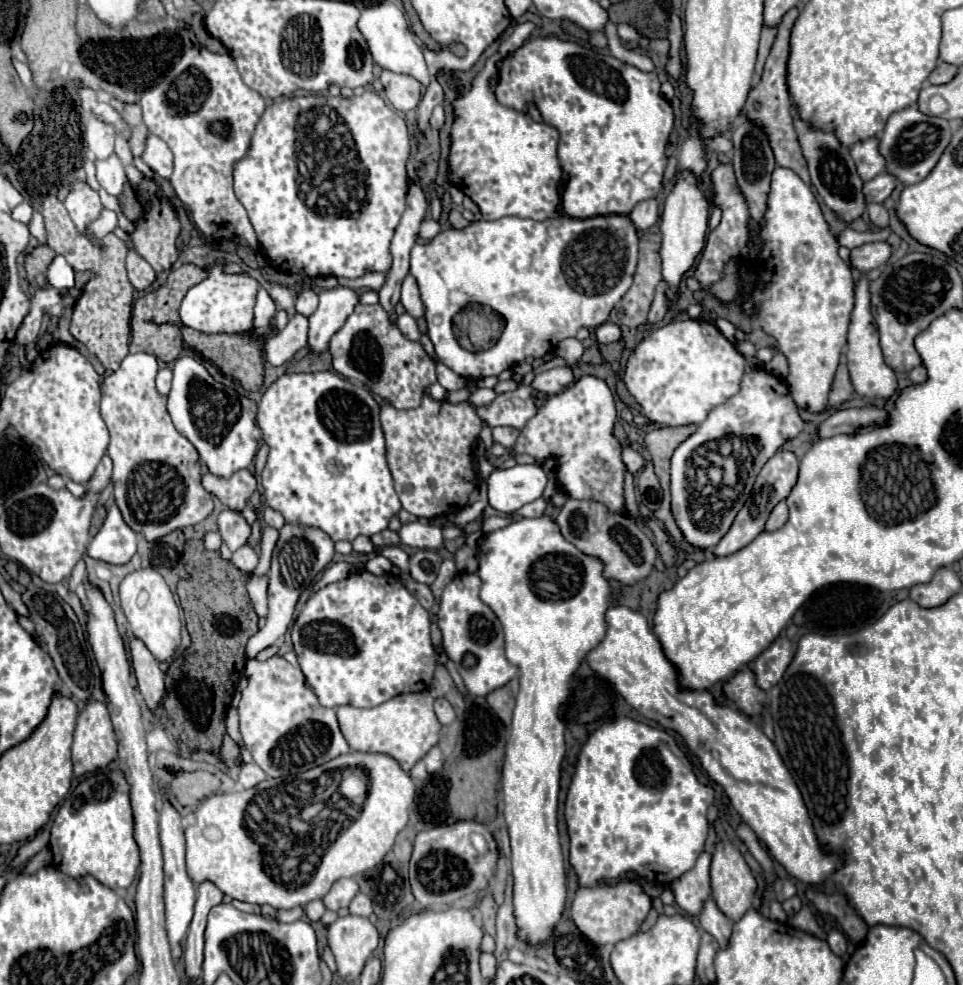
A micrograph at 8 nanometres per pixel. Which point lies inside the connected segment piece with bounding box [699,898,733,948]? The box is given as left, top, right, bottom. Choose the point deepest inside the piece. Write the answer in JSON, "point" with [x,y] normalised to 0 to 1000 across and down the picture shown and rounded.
{"point":[739,934]}

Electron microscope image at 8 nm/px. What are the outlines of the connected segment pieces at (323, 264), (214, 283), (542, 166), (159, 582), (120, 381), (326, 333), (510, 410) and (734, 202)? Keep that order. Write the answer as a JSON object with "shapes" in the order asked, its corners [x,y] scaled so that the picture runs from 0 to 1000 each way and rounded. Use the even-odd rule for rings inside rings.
{"shapes":[[[[381,91],[375,97],[364,99],[344,99],[344,97],[308,97],[308,99],[296,99],[294,104],[283,104],[277,108],[275,116],[271,118],[259,156],[244,166],[244,199],[254,209],[259,223],[267,236],[269,248],[273,252],[273,258],[281,264],[279,268],[292,276],[300,278],[317,278],[321,282],[327,280],[348,280],[348,282],[373,282],[381,276],[402,276],[406,272],[406,258],[404,258],[404,246],[410,238],[410,231],[416,223],[416,217],[421,215],[421,199],[423,199],[423,181],[421,181],[421,164],[425,160],[425,134],[421,122],[400,106],[400,102],[387,93]]],[[[225,268],[217,274],[217,282],[194,296],[188,307],[188,327],[207,337],[261,337],[263,333],[263,311],[267,303],[269,286],[259,278],[238,280]]],[[[512,55],[506,59],[504,69],[491,79],[489,89],[481,95],[477,95],[470,104],[470,128],[468,128],[468,150],[466,150],[466,185],[475,189],[483,199],[487,199],[502,219],[502,223],[518,223],[522,219],[539,219],[539,221],[551,221],[558,225],[564,225],[568,221],[583,219],[583,195],[580,185],[585,179],[583,166],[578,162],[578,146],[580,146],[580,134],[566,126],[556,124],[547,114],[533,112],[529,108],[522,108],[516,104],[514,95],[508,89],[510,77],[518,73],[520,55]]],[[[144,577],[134,585],[130,585],[130,589],[124,595],[124,607],[138,644],[151,652],[151,656],[157,660],[157,664],[163,670],[178,672],[188,652],[188,646],[186,646],[188,629],[186,629],[186,617],[169,585],[159,577]]],[[[142,357],[142,359],[132,359],[126,368],[126,372],[111,380],[107,384],[105,396],[105,424],[109,426],[113,441],[115,441],[115,451],[111,455],[111,461],[117,467],[117,508],[121,516],[128,522],[130,532],[142,540],[148,542],[153,550],[161,550],[180,538],[202,534],[209,528],[213,528],[223,512],[221,504],[211,495],[209,491],[209,469],[207,469],[207,459],[205,455],[188,443],[188,439],[182,435],[175,418],[173,418],[173,402],[167,402],[161,394],[161,382],[165,378],[165,368],[159,359],[153,357]],[[180,526],[180,532],[175,534],[155,534],[155,532],[169,532]]],[[[356,288],[331,298],[331,313],[321,321],[321,351],[325,357],[335,357],[342,351],[344,341],[358,329],[371,309],[373,296]]],[[[542,385],[541,391],[535,397],[518,400],[506,414],[495,414],[497,424],[504,426],[510,435],[531,432],[541,437],[547,426],[558,420],[558,412],[552,404],[553,395],[549,389],[549,386]]],[[[747,166],[747,171],[740,173],[738,177],[738,191],[740,191],[740,203],[742,207],[749,209],[751,213],[751,221],[749,221],[749,227],[736,236],[734,240],[734,250],[724,266],[724,272],[722,272],[722,282],[730,288],[730,290],[736,290],[740,286],[745,286],[749,282],[749,276],[751,276],[751,270],[757,262],[763,262],[767,258],[774,258],[776,256],[776,242],[778,242],[778,234],[776,234],[776,223],[778,223],[778,213],[774,209],[774,203],[772,199],[767,197],[767,191],[763,187],[763,179],[761,179],[761,171],[755,169],[755,166]]]]}

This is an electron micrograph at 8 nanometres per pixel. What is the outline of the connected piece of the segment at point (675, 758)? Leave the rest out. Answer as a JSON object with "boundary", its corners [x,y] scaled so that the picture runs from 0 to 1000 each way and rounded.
{"boundary":[[[641,729],[637,733],[626,735],[616,745],[612,745],[610,753],[605,755],[605,759],[601,763],[597,786],[595,786],[589,814],[587,814],[587,832],[589,832],[589,841],[591,841],[591,853],[593,853],[591,875],[599,887],[601,899],[614,902],[614,899],[622,897],[624,893],[643,893],[649,885],[684,885],[684,897],[695,897],[695,895],[703,893],[705,889],[709,889],[713,883],[720,881],[724,869],[730,865],[730,859],[734,853],[734,841],[736,841],[734,820],[738,814],[740,814],[740,800],[732,798],[724,792],[724,788],[720,786],[715,770],[711,768],[711,763],[703,757],[703,753],[691,741],[672,737],[672,735],[655,731],[655,729]]]}

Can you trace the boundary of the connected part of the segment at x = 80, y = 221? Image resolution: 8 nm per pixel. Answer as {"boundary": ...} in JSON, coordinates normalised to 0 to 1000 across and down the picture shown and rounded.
{"boundary":[[[78,183],[74,185],[72,189],[72,197],[70,201],[65,203],[80,236],[88,242],[92,242],[92,246],[101,252],[107,252],[105,244],[101,240],[97,240],[90,231],[94,225],[99,225],[105,215],[107,215],[107,207],[105,207],[105,201],[103,201],[103,195],[97,193],[88,183]]]}

